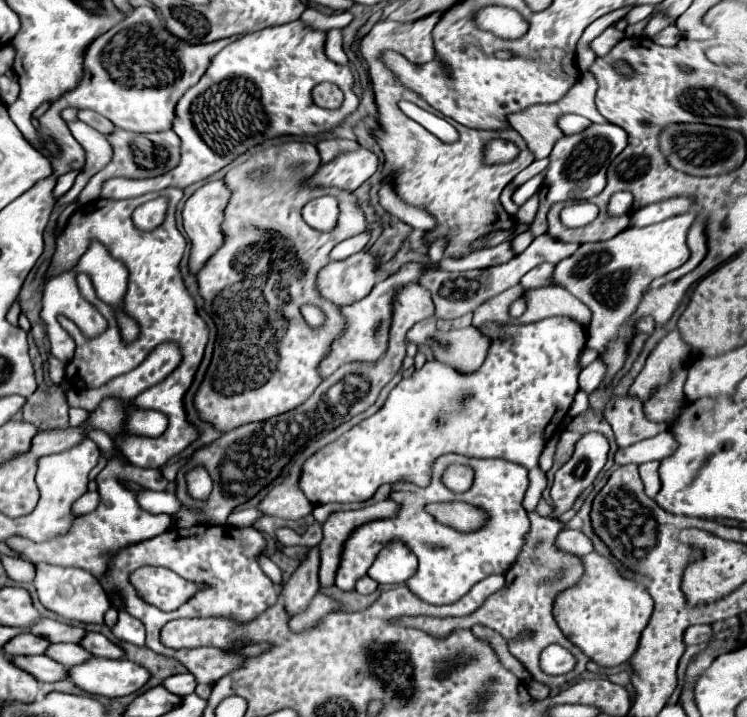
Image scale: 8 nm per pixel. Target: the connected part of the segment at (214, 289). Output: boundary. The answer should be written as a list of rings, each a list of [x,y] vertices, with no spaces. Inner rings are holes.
[[[288,142],[280,146],[270,146],[254,154],[254,158],[250,158],[246,164],[228,170],[228,174],[224,176],[226,186],[232,190],[232,198],[224,218],[226,246],[222,246],[222,250],[218,250],[218,254],[214,254],[214,258],[210,258],[210,262],[198,272],[198,292],[204,298],[204,310],[212,316],[216,324],[216,344],[206,376],[194,394],[194,406],[200,420],[212,424],[218,432],[226,432],[234,426],[250,422],[262,422],[266,418],[294,410],[296,406],[306,402],[306,398],[310,398],[316,386],[324,380],[318,374],[320,362],[330,354],[332,342],[338,340],[346,330],[346,320],[340,314],[340,306],[320,296],[316,288],[316,278],[318,272],[330,262],[328,254],[334,244],[366,230],[366,218],[352,192],[338,188],[306,186],[306,178],[310,178],[318,170],[318,164],[320,154],[314,144]],[[254,170],[262,170],[262,176],[250,178]],[[326,194],[336,194],[340,218],[332,232],[318,232],[304,224],[300,210],[310,200]],[[304,304],[316,304],[326,312],[328,320],[322,330],[310,330],[310,326],[306,326],[300,314],[300,306]],[[266,362],[278,362],[278,366],[266,372]]]

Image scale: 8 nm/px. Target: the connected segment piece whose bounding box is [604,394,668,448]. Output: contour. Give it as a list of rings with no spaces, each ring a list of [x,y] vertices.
[[[630,394],[610,398],[604,416],[614,430],[618,448],[632,446],[640,440],[652,438],[652,436],[668,430],[666,424],[656,424],[656,422],[646,420],[642,404],[634,402],[634,398],[630,398]]]

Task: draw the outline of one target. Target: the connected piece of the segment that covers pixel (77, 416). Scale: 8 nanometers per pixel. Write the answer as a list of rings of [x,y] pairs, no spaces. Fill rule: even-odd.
[[[70,408],[70,426],[74,426],[74,428],[80,428],[80,426],[84,426],[84,422],[88,420],[88,412],[86,410],[82,410],[82,408]]]

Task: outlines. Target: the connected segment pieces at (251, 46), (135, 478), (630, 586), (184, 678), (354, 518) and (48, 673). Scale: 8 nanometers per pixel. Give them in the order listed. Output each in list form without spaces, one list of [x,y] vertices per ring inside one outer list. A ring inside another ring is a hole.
[[[302,20],[246,34],[214,56],[206,74],[192,86],[176,106],[174,132],[182,140],[182,158],[176,168],[156,178],[128,180],[112,178],[104,184],[100,198],[136,198],[168,186],[186,188],[216,174],[240,154],[264,140],[278,136],[318,136],[340,126],[360,104],[354,94],[350,66],[340,66],[326,56],[326,32],[314,30]],[[320,82],[338,84],[344,94],[342,108],[322,110],[312,102],[312,88]]]
[[[116,444],[116,456],[108,460],[106,468],[98,474],[98,492],[100,492],[100,506],[84,516],[78,516],[74,520],[74,526],[70,528],[70,534],[62,538],[54,538],[50,542],[30,542],[26,538],[10,538],[8,546],[22,554],[24,560],[36,564],[36,562],[50,562],[58,566],[78,566],[94,576],[100,576],[106,570],[108,556],[114,554],[114,550],[128,546],[130,542],[142,542],[146,538],[154,538],[170,528],[170,516],[168,514],[150,514],[140,508],[138,496],[134,490],[126,488],[126,482],[134,482],[144,490],[165,489],[167,480],[158,468],[138,468],[122,456],[118,444]]]
[[[590,552],[582,556],[582,566],[584,574],[578,584],[556,596],[554,620],[564,636],[592,662],[598,666],[620,666],[634,656],[640,634],[652,616],[654,600],[642,584],[622,578],[606,556]]]
[[[186,672],[186,674],[176,674],[176,676],[166,678],[166,682],[164,682],[162,686],[166,686],[170,692],[174,692],[174,694],[178,694],[178,696],[188,696],[188,694],[192,694],[194,688],[196,688],[196,678],[194,678],[190,672]]]
[[[384,500],[368,508],[360,510],[350,510],[350,512],[334,512],[328,516],[324,522],[324,538],[320,542],[320,552],[322,552],[322,562],[320,562],[320,586],[328,588],[334,586],[334,576],[340,566],[344,542],[350,538],[350,534],[372,520],[382,520],[382,518],[394,518],[398,514],[400,506],[396,502]]]
[[[14,656],[14,660],[40,682],[58,682],[68,678],[68,668],[48,656]]]

